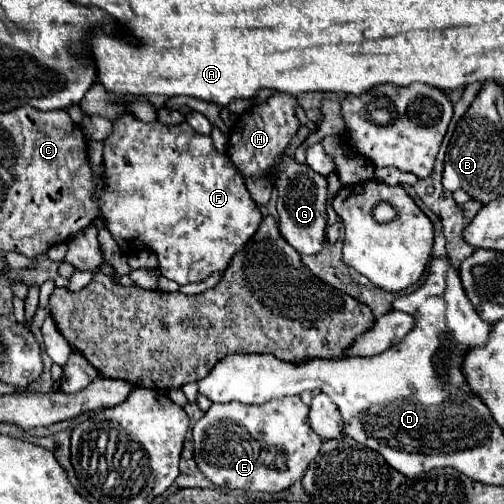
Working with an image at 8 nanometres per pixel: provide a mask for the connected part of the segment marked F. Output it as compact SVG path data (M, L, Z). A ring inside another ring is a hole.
M123 113L121 117L117 117L113 121L113 131L111 135L105 139L103 143L103 177L95 177L93 175L93 181L95 181L95 199L97 199L97 205L99 205L99 211L101 211L101 217L105 221L105 227L109 229L109 233L113 235L115 243L119 245L121 251L127 251L129 249L151 249L157 259L159 259L159 271L163 277L171 279L171 281L177 281L179 285L187 285L187 283L199 283L203 279L207 279L211 273L215 271L225 271L229 261L233 259L233 255L245 247L245 243L249 241L249 237L253 237L263 221L263 215L257 207L257 203L251 199L247 187L245 187L245 179L243 175L237 171L237 167L233 165L233 161L229 159L229 155L225 153L219 153L215 147L213 147L213 141L209 135L201 135L197 133L195 129L191 129L189 123L181 123L181 125L163 125L159 121L153 121L153 123L143 123L139 121L135 115L131 113Z

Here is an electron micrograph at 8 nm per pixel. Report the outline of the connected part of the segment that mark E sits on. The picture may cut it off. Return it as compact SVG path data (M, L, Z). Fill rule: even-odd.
M281 397L263 405L243 403L213 403L209 411L193 425L193 451L199 469L217 487L245 489L253 493L279 493L299 481L315 453L319 451L321 437L307 425L309 407L299 397Z

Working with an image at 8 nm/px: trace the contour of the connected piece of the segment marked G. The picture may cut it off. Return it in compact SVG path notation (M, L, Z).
M287 155L281 157L281 161L271 169L271 181L275 181L275 187L279 191L277 199L277 211L279 211L279 231L285 237L285 241L295 247L299 253L315 255L321 251L325 243L325 203L327 203L327 179L313 171L305 163L297 163L295 159L289 159Z

